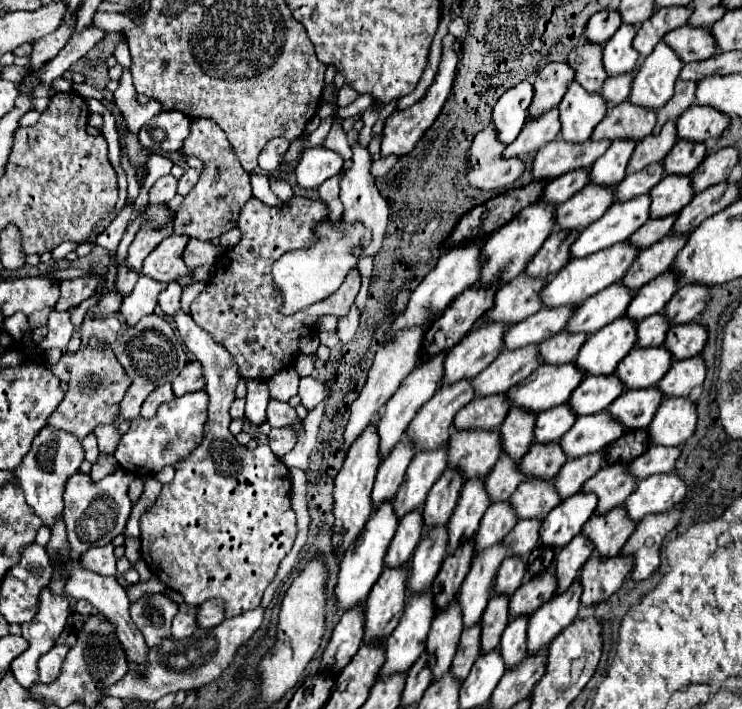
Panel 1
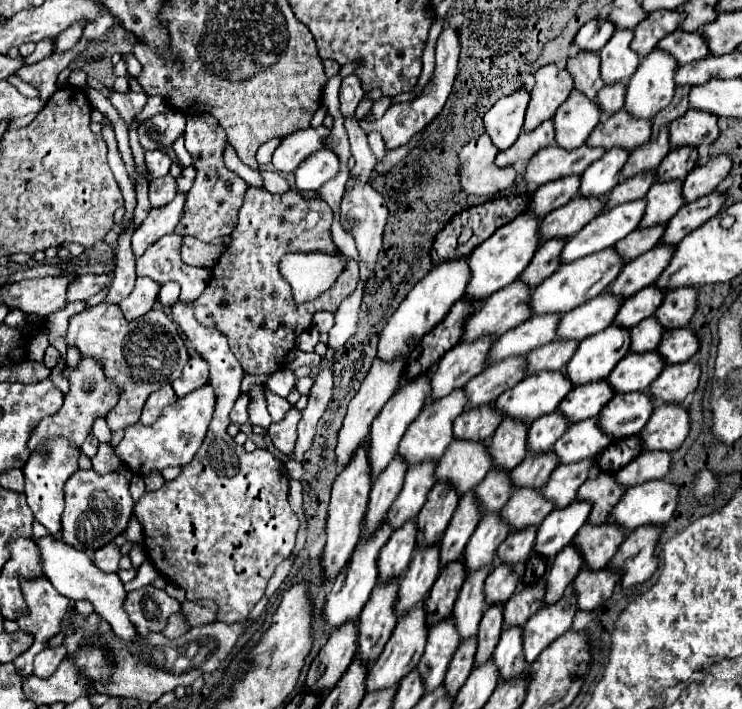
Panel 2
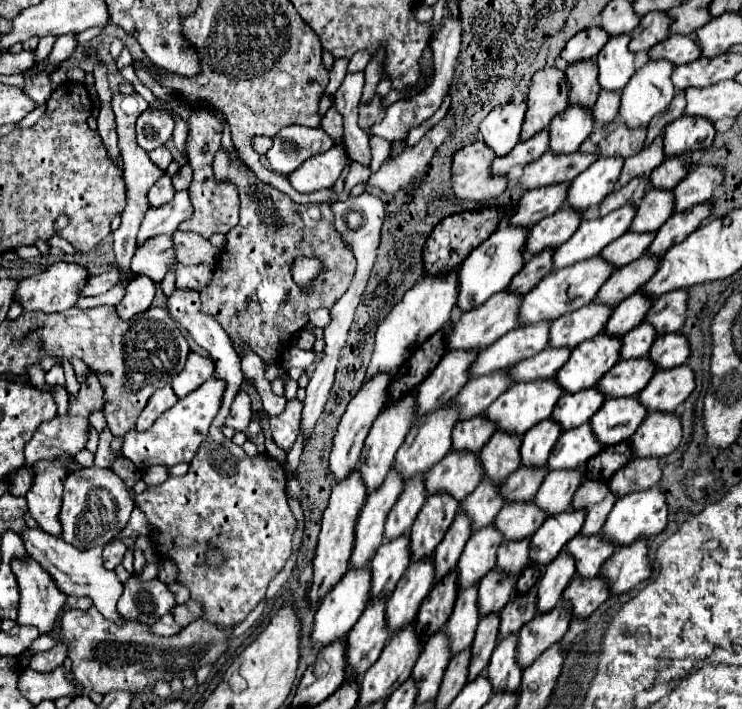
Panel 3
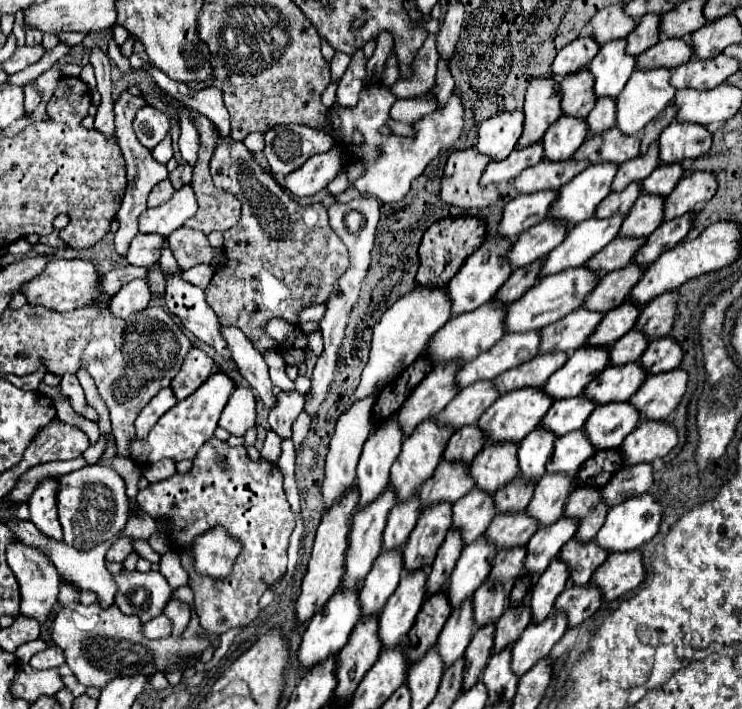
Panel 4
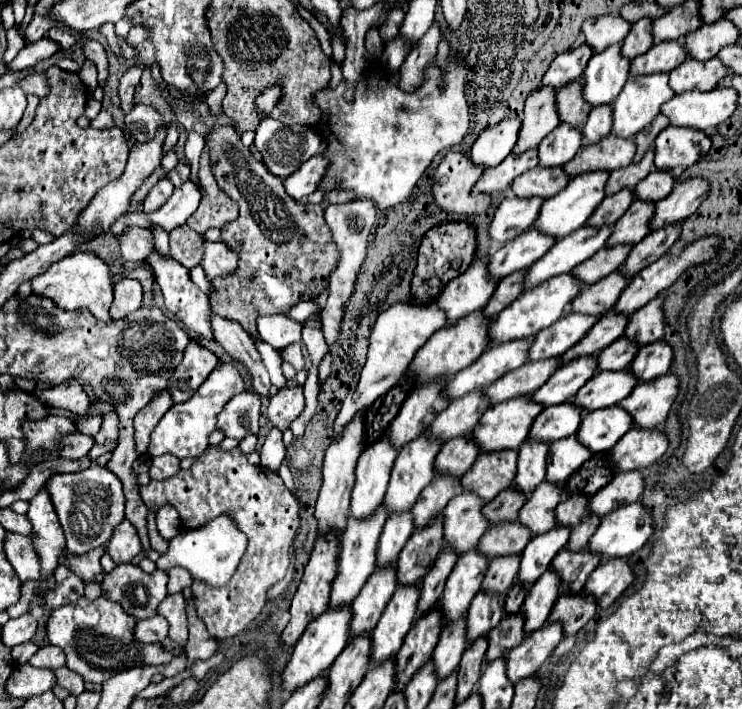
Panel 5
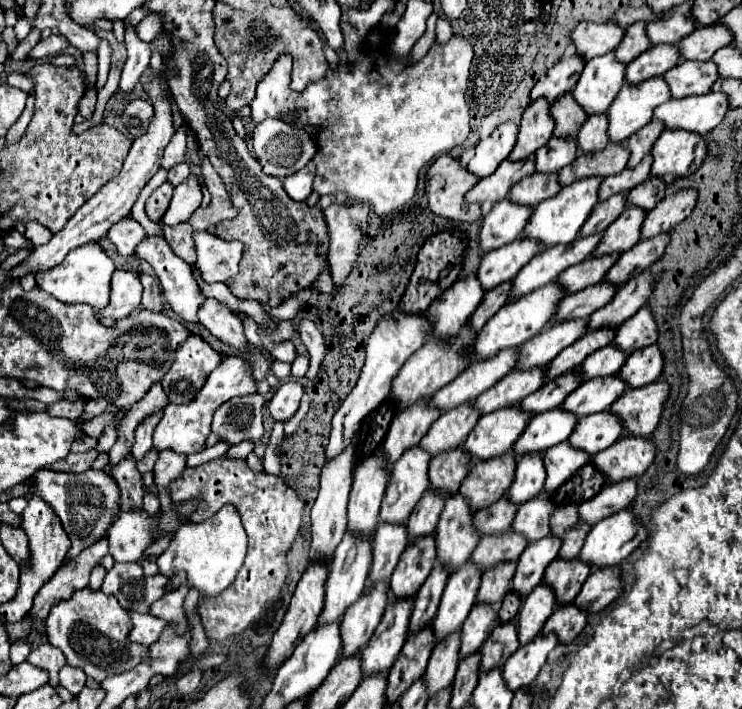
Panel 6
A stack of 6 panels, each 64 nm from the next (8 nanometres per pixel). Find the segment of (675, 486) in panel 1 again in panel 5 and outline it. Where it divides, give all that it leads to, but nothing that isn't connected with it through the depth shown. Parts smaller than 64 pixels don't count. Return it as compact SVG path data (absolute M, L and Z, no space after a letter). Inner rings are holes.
M636 500L606 514L588 548L604 558L626 558L640 550L652 532L654 520L642 500Z

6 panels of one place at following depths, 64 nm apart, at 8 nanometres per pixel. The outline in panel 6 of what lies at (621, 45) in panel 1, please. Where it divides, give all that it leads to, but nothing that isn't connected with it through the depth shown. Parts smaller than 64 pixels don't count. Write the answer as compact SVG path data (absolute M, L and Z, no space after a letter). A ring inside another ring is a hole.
M614 52L596 56L586 62L586 68L572 94L588 114L608 112L612 100L624 86L624 74L626 64L618 62Z

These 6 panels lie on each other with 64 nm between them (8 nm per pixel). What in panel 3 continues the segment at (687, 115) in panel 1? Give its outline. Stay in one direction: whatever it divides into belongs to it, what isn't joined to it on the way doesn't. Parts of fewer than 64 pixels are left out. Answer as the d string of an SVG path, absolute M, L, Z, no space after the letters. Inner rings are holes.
M682 116L666 126L664 152L676 156L682 152L696 152L708 148L714 140L714 124L702 116Z

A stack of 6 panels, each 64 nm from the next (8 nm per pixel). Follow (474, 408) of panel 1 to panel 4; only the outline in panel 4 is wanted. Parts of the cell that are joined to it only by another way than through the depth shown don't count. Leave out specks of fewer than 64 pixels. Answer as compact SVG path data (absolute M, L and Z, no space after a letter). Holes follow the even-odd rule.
M476 424L464 426L450 436L444 452L444 460L460 460L470 464L472 458L484 448L484 444L486 444L486 436L484 432L480 432Z

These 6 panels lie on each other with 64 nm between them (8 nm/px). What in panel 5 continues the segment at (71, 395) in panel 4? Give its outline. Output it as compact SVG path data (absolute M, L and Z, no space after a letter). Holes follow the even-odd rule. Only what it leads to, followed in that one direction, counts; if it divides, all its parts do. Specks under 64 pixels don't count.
M74 380L62 382L50 390L36 390L34 394L44 404L54 406L54 408L64 408L64 410L70 410L80 416L88 416L88 412L90 412L90 400L88 400L86 392L82 390L82 386L76 384Z

